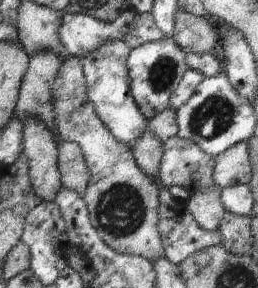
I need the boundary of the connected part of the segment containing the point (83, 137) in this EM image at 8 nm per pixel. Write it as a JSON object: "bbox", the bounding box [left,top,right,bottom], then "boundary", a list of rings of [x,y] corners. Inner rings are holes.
{"bbox":[53,57,165,263],"boundary":[[[70,57],[57,72],[53,91],[57,131],[65,141],[80,145],[90,173],[83,196],[90,222],[98,236],[119,253],[143,256],[151,263],[165,256],[158,232],[159,186],[136,164],[131,148],[119,143],[104,126],[86,94],[86,81],[78,57]]]}

